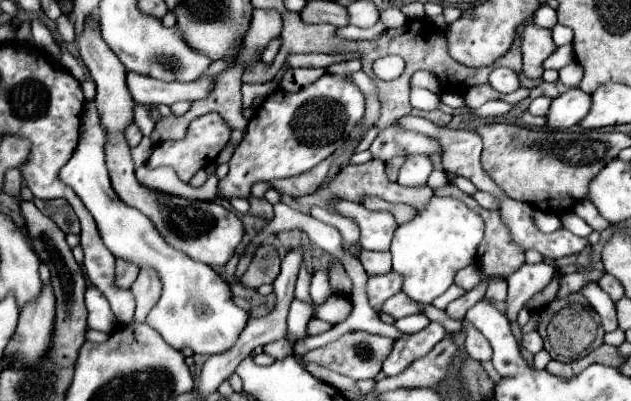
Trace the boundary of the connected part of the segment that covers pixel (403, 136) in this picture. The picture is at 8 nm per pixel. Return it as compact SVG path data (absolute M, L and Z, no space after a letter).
M395 124L381 130L369 150L371 150L373 158L385 160L385 162L395 156L403 156L403 154L423 154L423 156L433 156L433 154L441 156L443 154L443 148L437 140L433 140L425 134L419 134L419 132L395 128Z

